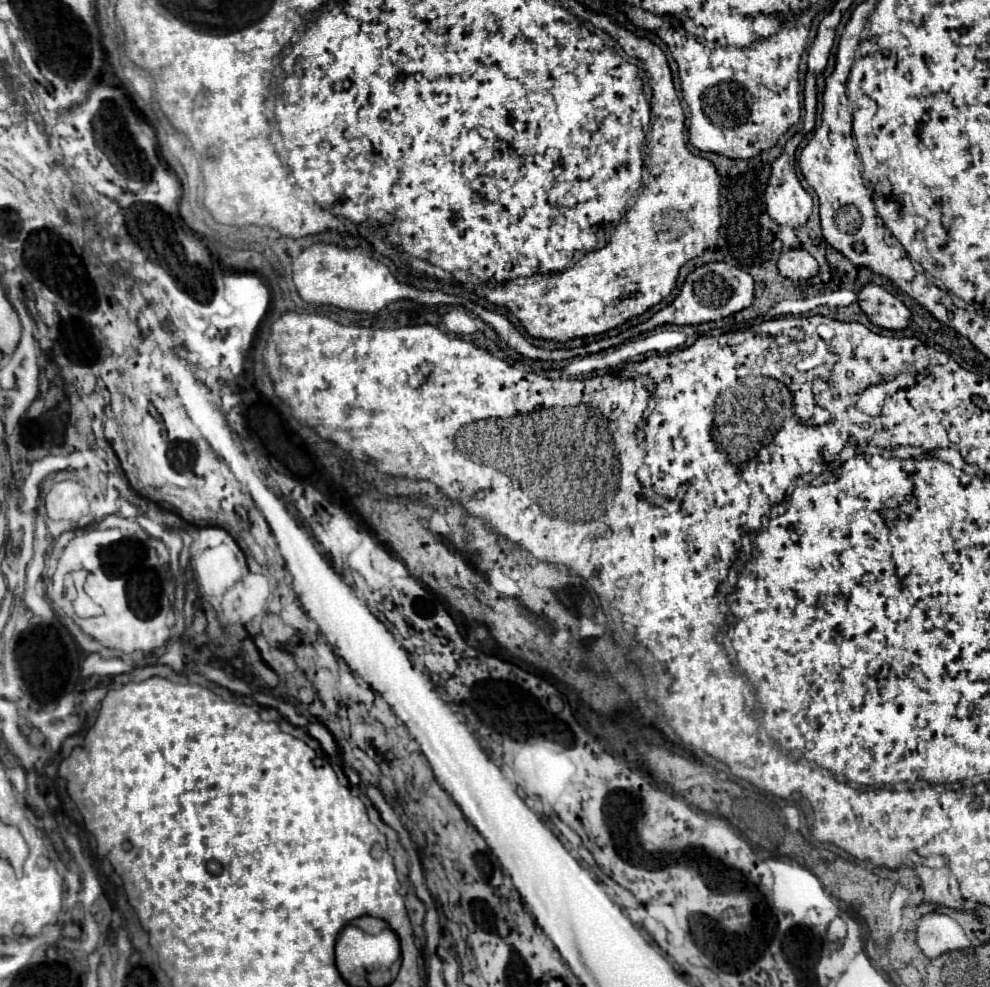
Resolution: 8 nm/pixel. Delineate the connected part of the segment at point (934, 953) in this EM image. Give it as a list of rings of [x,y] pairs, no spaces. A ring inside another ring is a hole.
[[[926,913],[918,919],[916,945],[926,957],[938,959],[948,951],[968,949],[970,941],[952,917],[944,913]]]

